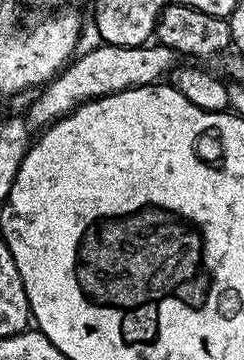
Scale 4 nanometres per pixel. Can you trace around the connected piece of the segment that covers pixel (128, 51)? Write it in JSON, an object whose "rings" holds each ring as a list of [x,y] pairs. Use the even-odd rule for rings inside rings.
{"rings":[[[101,42],[100,47],[88,51],[84,56],[73,58],[64,70],[39,92],[40,100],[29,109],[28,115],[36,123],[51,124],[63,119],[83,103],[99,99],[102,95],[113,95],[128,91],[131,87],[151,87],[159,84],[163,77],[171,76],[178,63],[178,56],[169,47],[145,45],[123,47]],[[45,90],[45,91],[44,91]],[[44,91],[44,92],[43,92]]]}

